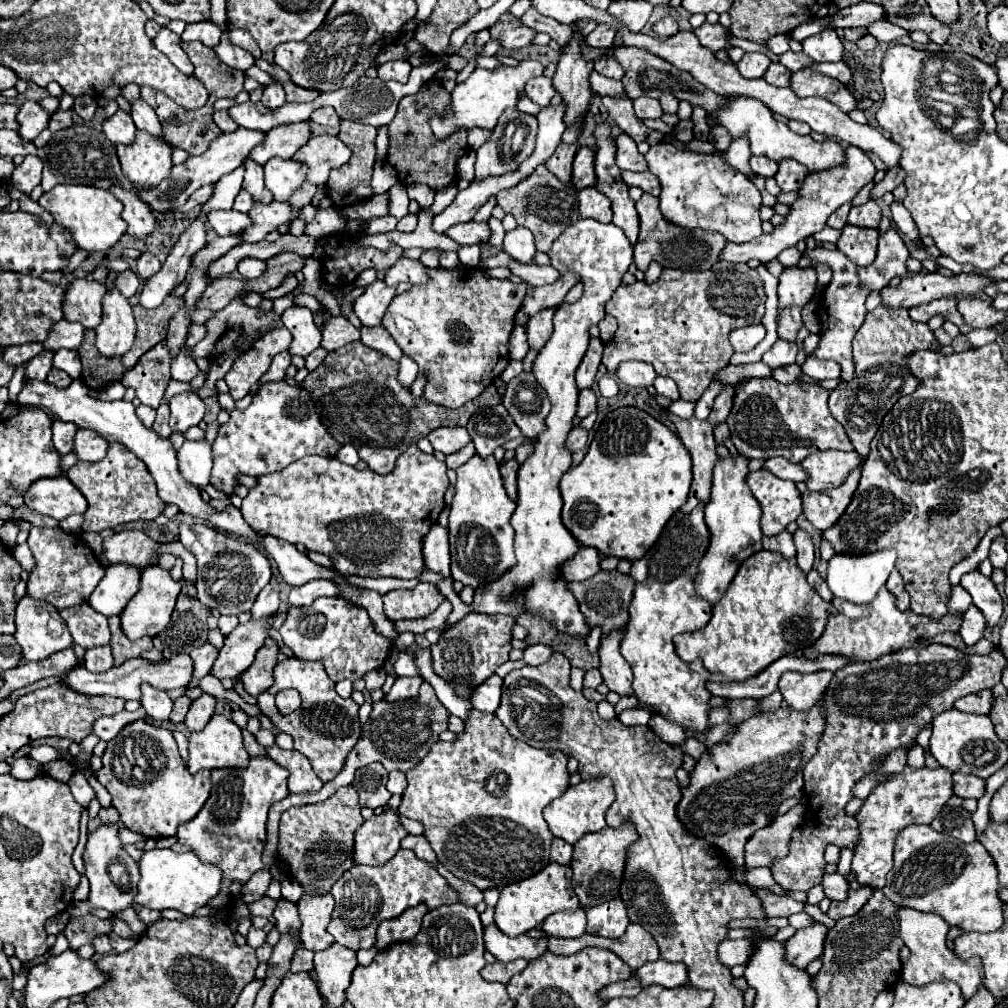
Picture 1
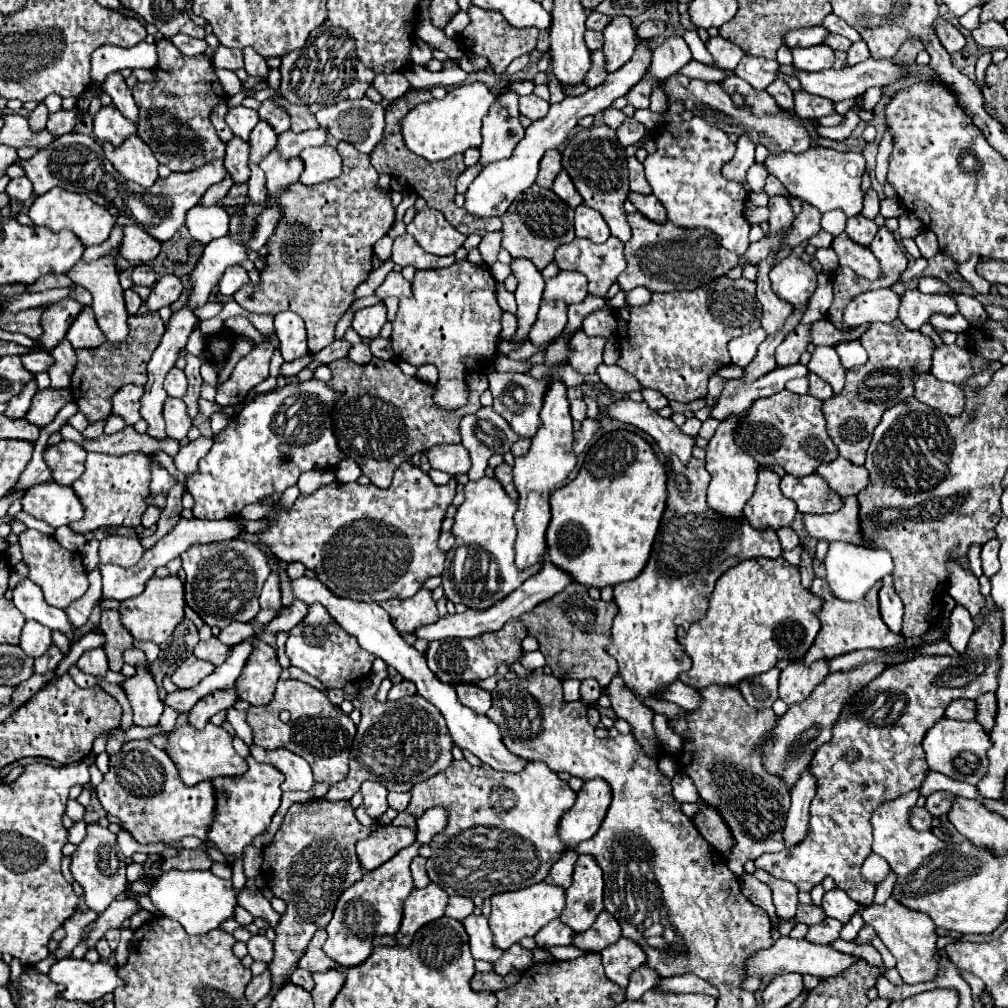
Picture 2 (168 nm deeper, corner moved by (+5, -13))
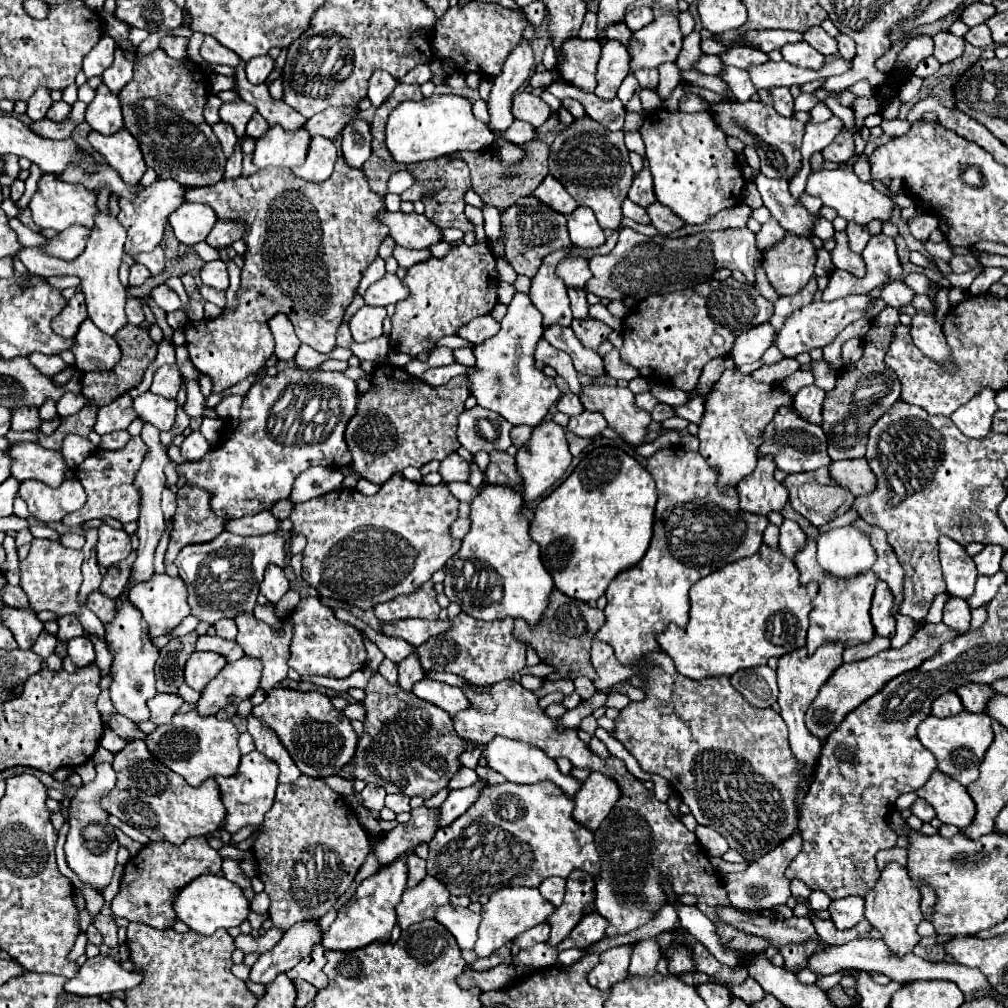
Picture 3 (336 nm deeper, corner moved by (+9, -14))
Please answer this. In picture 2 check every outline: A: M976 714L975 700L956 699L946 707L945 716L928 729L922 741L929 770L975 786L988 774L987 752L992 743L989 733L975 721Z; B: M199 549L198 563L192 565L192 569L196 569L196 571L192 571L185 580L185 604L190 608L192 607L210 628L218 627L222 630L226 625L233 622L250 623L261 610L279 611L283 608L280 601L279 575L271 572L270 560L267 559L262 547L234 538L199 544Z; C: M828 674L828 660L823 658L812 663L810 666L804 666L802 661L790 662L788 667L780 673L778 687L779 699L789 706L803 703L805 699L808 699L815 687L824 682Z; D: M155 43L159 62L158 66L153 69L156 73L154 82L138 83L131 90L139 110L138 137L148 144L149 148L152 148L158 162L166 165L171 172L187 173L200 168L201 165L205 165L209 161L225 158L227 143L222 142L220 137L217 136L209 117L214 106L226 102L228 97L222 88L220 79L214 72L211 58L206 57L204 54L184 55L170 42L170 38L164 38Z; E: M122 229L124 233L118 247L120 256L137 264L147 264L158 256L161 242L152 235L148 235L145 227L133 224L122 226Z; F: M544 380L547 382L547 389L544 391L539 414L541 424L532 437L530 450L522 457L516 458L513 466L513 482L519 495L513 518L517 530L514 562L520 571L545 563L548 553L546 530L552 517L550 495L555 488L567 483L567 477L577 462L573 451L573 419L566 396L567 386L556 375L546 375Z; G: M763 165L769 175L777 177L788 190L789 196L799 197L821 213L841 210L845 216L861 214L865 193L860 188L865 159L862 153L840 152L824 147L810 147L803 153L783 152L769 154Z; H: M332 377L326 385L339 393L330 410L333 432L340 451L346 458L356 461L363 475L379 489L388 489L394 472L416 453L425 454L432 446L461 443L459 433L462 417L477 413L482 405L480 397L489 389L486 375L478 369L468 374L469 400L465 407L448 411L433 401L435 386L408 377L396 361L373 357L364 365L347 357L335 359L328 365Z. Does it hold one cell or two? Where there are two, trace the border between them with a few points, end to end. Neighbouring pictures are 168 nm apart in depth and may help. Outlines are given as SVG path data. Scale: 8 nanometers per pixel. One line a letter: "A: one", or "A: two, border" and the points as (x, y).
A: two, border (944, 716), (962, 721), (974, 720)
B: two, border (270, 571), (258, 596), (258, 604), (261, 609)
C: one
D: one
E: one
F: one
G: one
H: one

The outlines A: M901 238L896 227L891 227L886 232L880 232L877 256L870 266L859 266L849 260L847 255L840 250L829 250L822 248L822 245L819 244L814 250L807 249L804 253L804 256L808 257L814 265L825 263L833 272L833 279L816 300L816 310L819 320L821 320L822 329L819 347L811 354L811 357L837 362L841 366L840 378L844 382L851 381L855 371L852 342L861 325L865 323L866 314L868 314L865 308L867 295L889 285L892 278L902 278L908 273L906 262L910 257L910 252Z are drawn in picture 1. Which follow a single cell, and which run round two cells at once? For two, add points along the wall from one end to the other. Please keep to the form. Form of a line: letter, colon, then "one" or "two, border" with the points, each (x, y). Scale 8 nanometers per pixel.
A: one

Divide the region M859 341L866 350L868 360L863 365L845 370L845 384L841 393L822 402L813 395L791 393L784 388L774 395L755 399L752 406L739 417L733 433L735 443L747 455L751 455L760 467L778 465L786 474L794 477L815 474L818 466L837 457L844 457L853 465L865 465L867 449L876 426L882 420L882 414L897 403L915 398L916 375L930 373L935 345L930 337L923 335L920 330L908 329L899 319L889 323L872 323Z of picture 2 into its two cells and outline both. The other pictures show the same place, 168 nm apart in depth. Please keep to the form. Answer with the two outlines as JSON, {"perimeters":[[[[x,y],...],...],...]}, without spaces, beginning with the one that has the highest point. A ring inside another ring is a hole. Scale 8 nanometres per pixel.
{"perimeters":[[[[899,319],[889,323],[872,323],[869,329],[862,333],[859,341],[866,350],[868,360],[863,365],[845,370],[845,384],[842,392],[823,402],[822,414],[827,422],[827,433],[838,448],[839,457],[848,459],[853,465],[863,466],[868,446],[872,442],[876,426],[882,420],[882,414],[897,403],[906,401],[908,398],[915,398],[916,375],[930,373],[935,345],[930,337],[923,335],[920,330],[908,329]]],[[[786,388],[774,395],[755,399],[739,417],[733,433],[735,443],[760,467],[778,465],[794,477],[815,474],[818,466],[839,457],[838,448],[827,433],[822,407],[823,402],[813,395],[791,393]]]]}

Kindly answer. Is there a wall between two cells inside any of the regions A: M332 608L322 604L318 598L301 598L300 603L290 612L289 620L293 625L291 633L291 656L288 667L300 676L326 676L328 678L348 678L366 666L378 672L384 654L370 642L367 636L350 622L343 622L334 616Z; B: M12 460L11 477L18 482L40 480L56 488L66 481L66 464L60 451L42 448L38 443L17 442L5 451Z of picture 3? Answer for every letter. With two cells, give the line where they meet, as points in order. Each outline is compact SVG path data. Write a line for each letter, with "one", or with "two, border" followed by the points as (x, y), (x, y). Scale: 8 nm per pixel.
A: two, border (361, 632), (361, 641), (366, 652), (366, 665)
B: one

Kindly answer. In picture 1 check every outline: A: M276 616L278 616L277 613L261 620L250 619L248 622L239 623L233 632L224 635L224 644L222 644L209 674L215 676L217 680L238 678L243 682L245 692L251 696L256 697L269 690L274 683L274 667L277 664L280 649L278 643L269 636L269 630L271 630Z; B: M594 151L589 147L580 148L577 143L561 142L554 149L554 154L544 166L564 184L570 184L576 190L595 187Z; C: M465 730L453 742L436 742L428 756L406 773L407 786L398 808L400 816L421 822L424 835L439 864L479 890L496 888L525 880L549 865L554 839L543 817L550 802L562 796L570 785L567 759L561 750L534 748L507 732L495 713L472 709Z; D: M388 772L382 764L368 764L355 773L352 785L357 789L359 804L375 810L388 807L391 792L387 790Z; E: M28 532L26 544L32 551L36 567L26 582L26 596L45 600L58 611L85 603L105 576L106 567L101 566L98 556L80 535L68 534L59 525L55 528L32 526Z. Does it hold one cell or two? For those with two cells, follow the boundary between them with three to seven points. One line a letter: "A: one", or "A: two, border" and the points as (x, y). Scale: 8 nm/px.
A: two, border (268, 635), (255, 652), (250, 665), (238, 678)
B: two, border (579, 147), (573, 156), (571, 173), (569, 175), (570, 183)
C: one
D: one
E: one

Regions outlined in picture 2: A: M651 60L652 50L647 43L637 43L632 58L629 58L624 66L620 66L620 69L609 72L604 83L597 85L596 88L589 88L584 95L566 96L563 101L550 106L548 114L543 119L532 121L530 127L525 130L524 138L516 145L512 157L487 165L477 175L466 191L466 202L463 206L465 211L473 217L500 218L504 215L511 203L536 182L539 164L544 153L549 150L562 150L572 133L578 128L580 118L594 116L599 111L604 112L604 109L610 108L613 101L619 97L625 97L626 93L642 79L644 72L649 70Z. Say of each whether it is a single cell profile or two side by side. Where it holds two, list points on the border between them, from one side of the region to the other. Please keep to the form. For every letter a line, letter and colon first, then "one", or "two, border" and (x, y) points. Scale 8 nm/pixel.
A: one

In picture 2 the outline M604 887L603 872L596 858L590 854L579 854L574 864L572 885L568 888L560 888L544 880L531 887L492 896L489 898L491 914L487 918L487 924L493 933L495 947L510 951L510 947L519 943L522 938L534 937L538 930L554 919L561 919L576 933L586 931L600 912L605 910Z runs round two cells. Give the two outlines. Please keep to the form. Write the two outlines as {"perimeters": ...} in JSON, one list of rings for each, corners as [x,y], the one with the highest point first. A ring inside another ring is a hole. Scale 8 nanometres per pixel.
{"perimeters":[[[[579,854],[573,869],[573,881],[565,888],[565,907],[559,919],[573,931],[586,931],[605,910],[605,881],[596,858]]],[[[544,880],[531,887],[496,894],[489,898],[489,903],[491,914],[487,918],[487,924],[493,933],[493,943],[496,948],[510,951],[510,947],[522,938],[534,937],[544,925],[561,917],[565,907],[565,888],[548,884]]]]}

